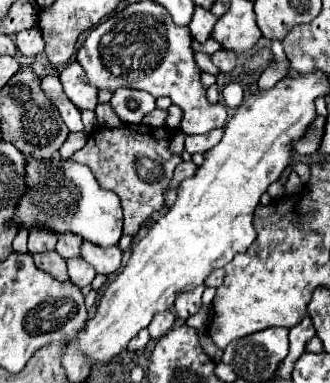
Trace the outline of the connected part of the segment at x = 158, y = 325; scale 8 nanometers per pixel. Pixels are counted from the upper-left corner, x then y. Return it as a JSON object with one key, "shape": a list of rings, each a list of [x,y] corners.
{"shape":[[[160,312],[158,316],[154,316],[154,320],[152,320],[150,326],[148,326],[150,338],[152,338],[152,340],[158,340],[160,336],[164,336],[164,334],[172,328],[174,320],[176,320],[176,316],[174,316],[172,312]]]}

